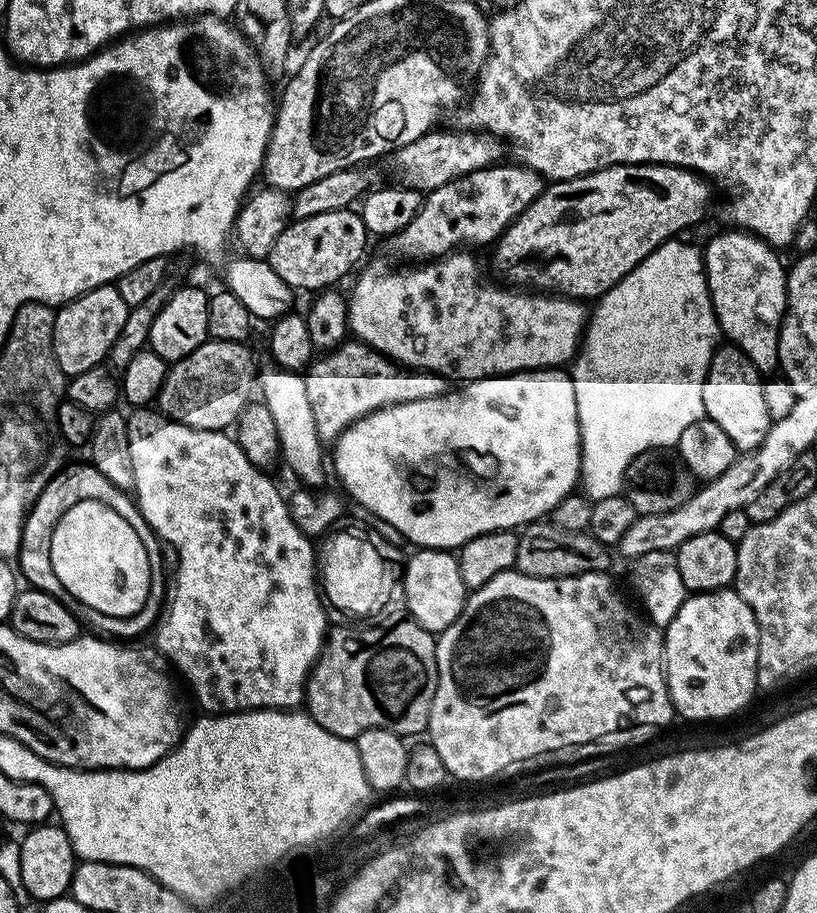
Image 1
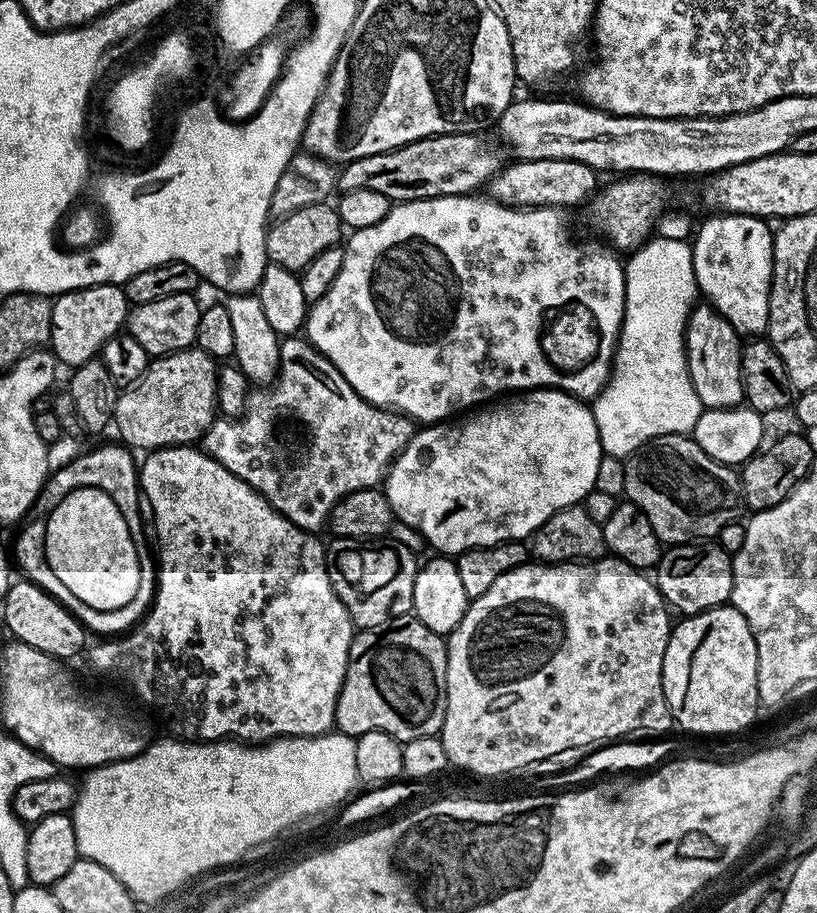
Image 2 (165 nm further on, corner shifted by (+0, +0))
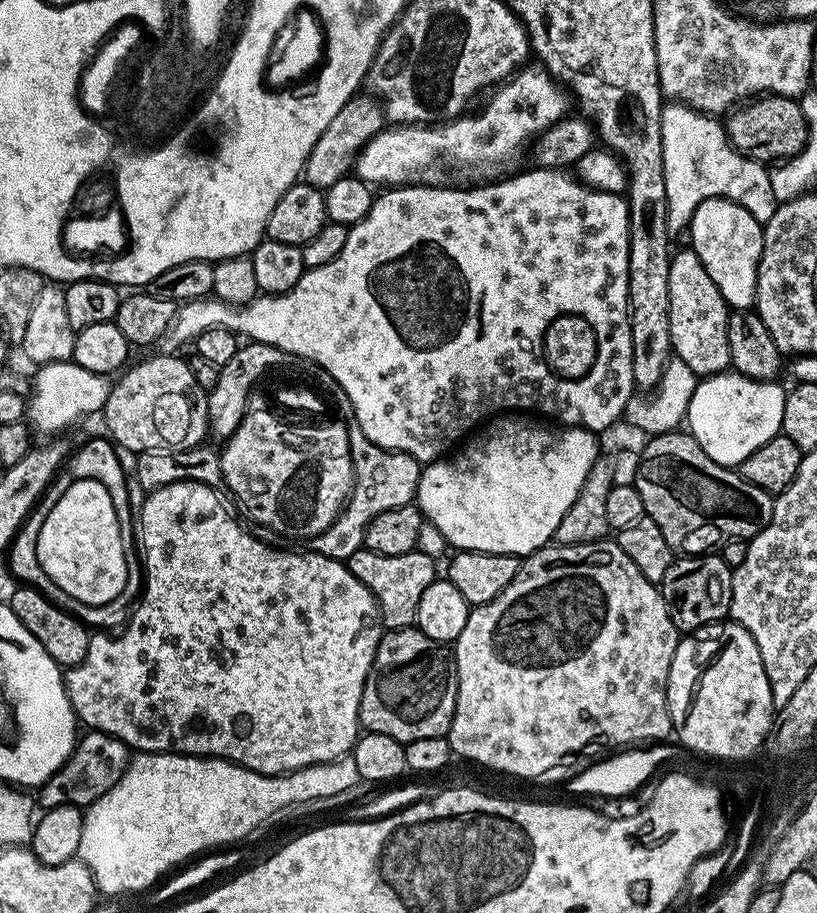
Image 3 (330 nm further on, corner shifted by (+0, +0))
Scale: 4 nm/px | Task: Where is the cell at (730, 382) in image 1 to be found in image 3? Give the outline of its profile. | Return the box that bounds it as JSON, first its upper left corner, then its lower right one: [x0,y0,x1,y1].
[670,247,732,378]

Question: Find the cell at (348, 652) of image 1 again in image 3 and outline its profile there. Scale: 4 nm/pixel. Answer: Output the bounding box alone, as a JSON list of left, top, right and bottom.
[360,626,458,745]

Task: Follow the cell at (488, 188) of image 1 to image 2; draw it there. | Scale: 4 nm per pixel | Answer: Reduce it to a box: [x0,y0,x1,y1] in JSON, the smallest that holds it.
[486,158,598,210]

